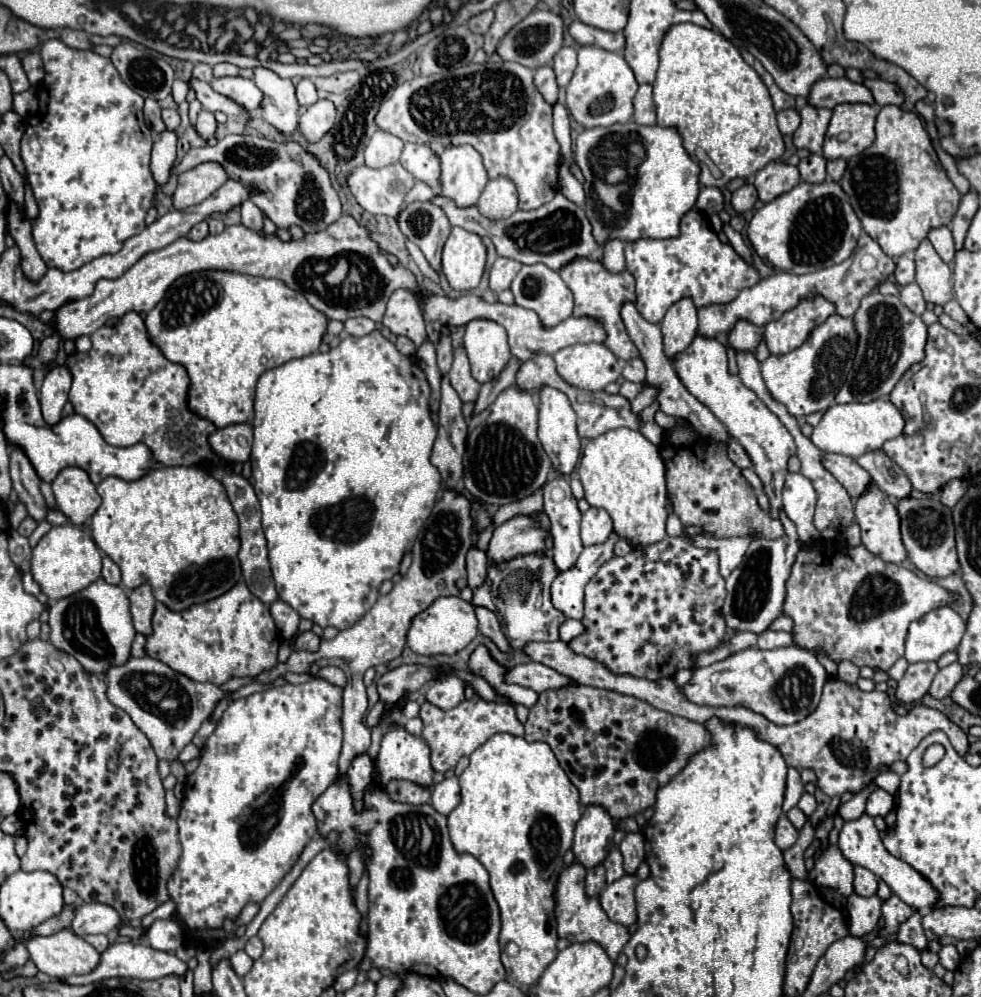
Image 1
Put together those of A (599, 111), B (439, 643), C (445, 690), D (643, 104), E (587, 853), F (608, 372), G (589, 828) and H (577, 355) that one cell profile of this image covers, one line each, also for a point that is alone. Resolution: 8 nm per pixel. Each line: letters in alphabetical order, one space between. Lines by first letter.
A
B
C
D
E G
F H

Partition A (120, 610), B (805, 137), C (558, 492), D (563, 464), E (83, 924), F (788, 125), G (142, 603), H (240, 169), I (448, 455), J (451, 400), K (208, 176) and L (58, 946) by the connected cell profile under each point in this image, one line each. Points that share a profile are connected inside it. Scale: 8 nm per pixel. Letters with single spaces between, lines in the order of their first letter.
A
B
C
D
E
F
G
H
I J
K
L

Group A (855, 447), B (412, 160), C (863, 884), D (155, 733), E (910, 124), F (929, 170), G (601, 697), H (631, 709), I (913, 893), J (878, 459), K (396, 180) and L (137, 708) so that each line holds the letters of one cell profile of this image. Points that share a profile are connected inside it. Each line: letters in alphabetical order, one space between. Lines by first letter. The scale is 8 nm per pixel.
A
B
C
D L
E F
G H
I
J
K

